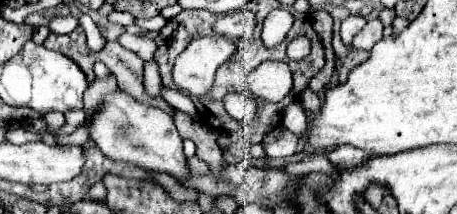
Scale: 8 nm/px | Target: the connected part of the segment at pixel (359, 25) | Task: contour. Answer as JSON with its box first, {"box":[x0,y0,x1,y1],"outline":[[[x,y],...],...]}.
{"box":[340,16,366,48],"outline":[[[348,16],[344,22],[342,22],[342,28],[340,28],[340,36],[342,36],[342,42],[350,48],[350,40],[366,26],[366,18],[364,16]]]}

